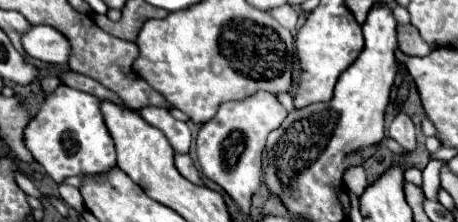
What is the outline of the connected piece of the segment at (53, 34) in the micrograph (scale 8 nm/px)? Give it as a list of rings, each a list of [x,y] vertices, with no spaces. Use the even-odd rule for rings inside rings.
[[[32,26],[22,34],[22,48],[28,56],[48,62],[48,64],[66,64],[68,62],[68,40],[60,36],[54,28]]]

